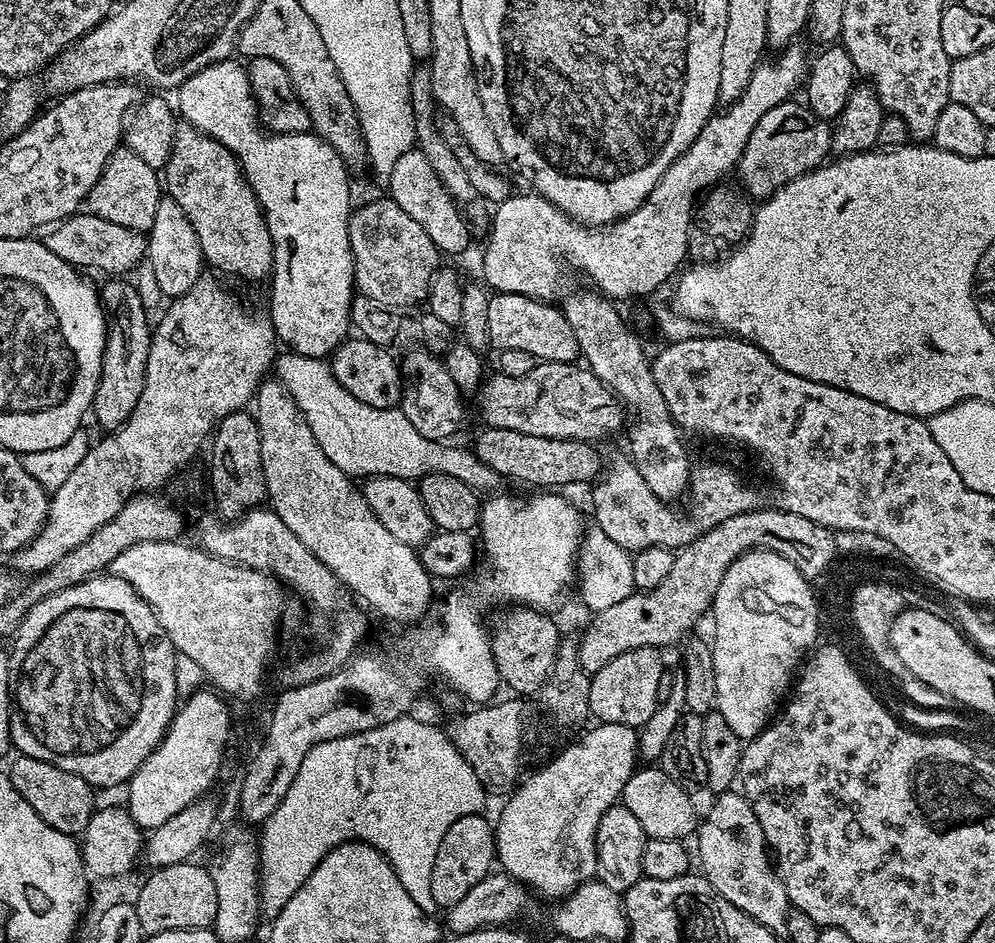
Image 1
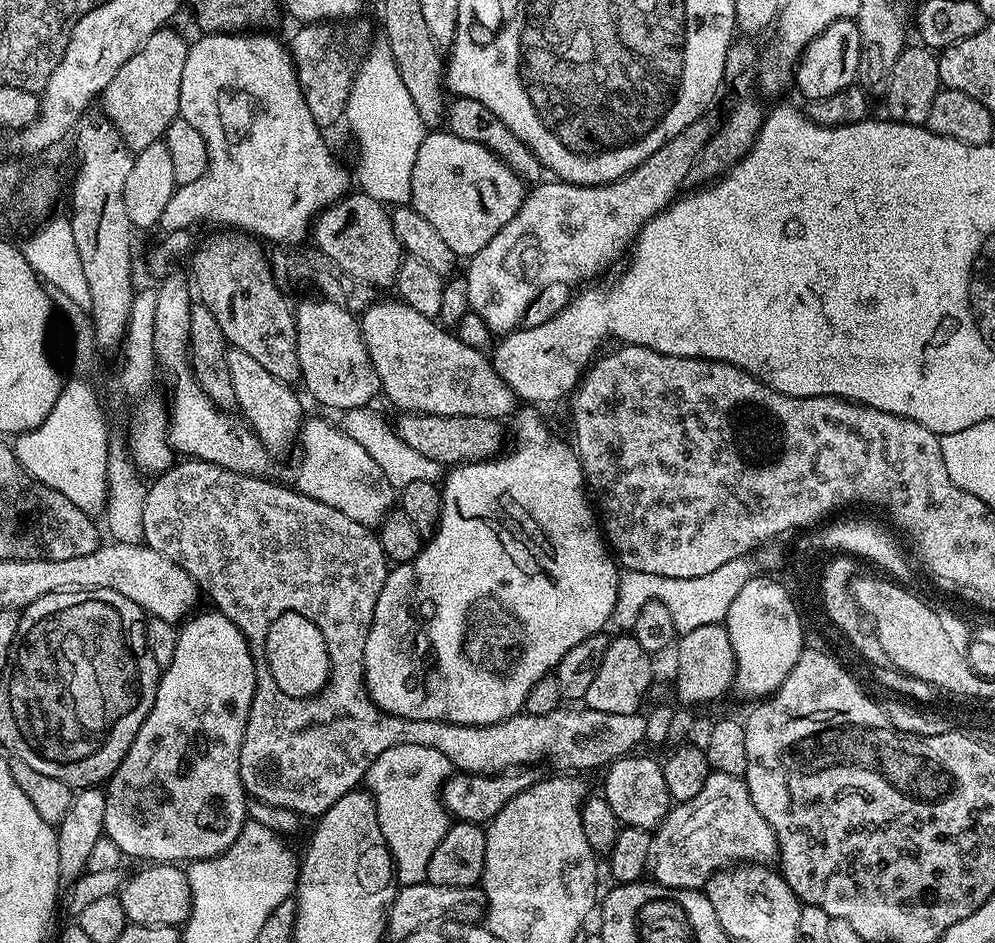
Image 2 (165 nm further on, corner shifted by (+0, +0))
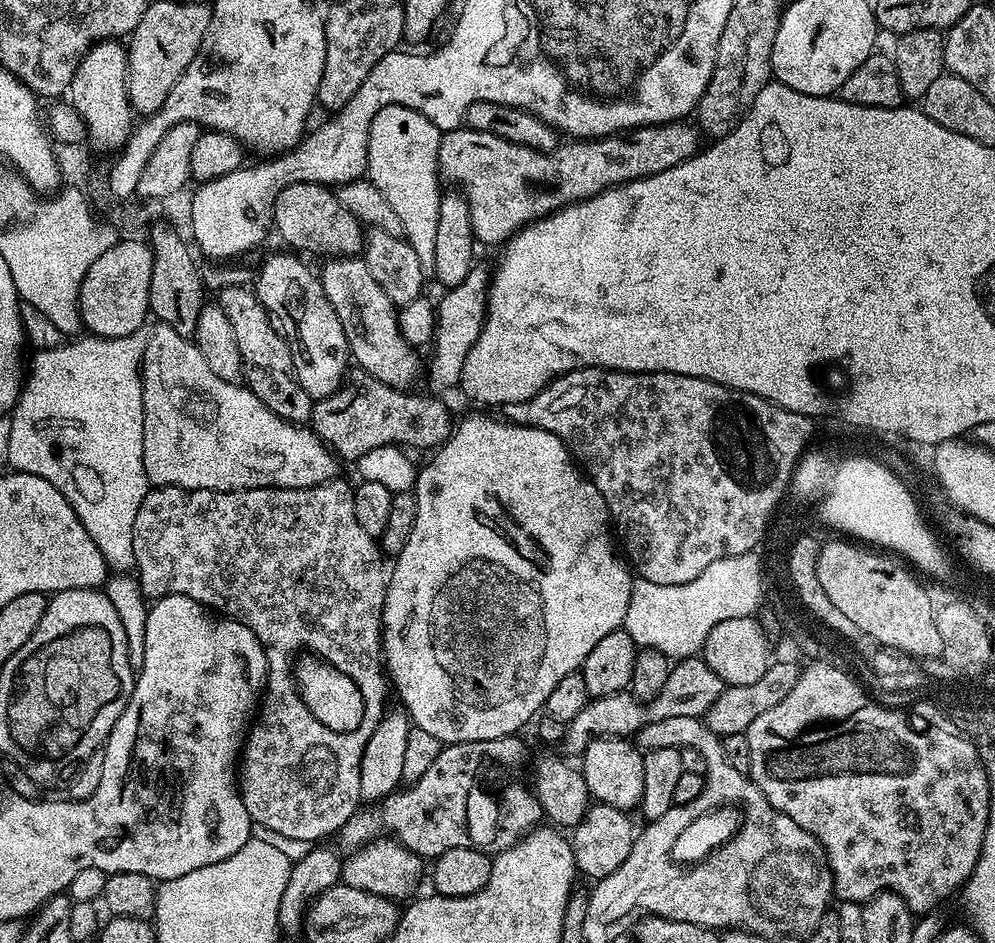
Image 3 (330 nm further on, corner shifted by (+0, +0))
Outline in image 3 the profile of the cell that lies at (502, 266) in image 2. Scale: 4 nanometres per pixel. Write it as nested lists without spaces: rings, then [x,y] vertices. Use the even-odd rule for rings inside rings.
[[[474,266],[470,274],[458,286],[447,289],[444,297],[436,304],[436,334],[430,345],[432,357],[426,360],[426,376],[428,372],[427,391],[432,394],[444,394],[447,388],[455,389],[460,382],[462,366],[466,362],[466,354],[478,340],[488,311],[488,290],[490,287],[489,269]]]

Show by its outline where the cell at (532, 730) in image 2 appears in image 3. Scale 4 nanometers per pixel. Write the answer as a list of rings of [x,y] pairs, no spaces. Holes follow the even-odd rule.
[[[692,715],[689,717],[671,717],[664,718],[659,722],[644,724],[636,733],[634,742],[644,752],[650,749],[692,748],[706,759],[707,770],[703,775],[703,790],[693,801],[696,804],[696,812],[692,812],[690,803],[673,804],[670,810],[666,810],[666,813],[662,814],[660,818],[653,820],[656,824],[660,824],[660,828],[664,828],[664,832],[668,832],[668,828],[676,828],[676,820],[684,820],[690,824],[692,820],[696,820],[717,806],[744,809],[744,800],[728,800],[728,792],[744,792],[744,796],[748,796],[748,800],[752,800],[752,804],[756,804],[756,792],[760,787],[752,781],[747,773],[735,770],[734,766],[731,766],[726,759],[723,739],[714,734],[704,724],[701,717]]]

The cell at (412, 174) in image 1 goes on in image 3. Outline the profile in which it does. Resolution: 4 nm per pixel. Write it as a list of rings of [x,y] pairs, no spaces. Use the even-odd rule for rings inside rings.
[[[671,120],[669,124],[634,128],[627,134],[594,140],[572,138],[552,152],[539,152],[530,150],[530,146],[518,146],[506,142],[506,138],[461,126],[441,135],[438,171],[441,181],[448,183],[449,180],[452,183],[449,185],[464,193],[477,241],[481,245],[500,246],[526,225],[552,215],[567,204],[588,200],[631,180],[662,174],[662,170],[686,162],[701,151],[700,140],[702,133],[695,123]]]

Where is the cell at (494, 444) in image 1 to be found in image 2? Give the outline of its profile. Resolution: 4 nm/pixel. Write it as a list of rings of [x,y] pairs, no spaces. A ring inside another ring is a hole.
[[[400,412],[397,417],[394,427],[400,437],[410,446],[414,446],[414,450],[418,450],[422,458],[430,458],[430,462],[438,462],[442,466],[473,464],[479,460],[495,458],[501,455],[505,447],[505,425],[499,420],[477,416],[439,416],[421,412]]]

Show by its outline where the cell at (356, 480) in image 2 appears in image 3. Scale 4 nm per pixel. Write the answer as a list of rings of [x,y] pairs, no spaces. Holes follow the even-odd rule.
[[[159,322],[151,325],[148,341],[146,342],[146,354],[144,355],[144,362],[140,370],[140,381],[142,382],[142,462],[144,463],[144,469],[148,475],[149,485],[157,488],[187,488],[189,490],[197,488],[198,490],[214,490],[215,492],[241,492],[247,488],[313,488],[318,484],[325,484],[328,480],[337,479],[338,472],[336,472],[336,464],[338,465],[338,457],[315,432],[311,427],[301,426],[299,424],[291,424],[288,420],[278,418],[278,414],[274,414],[271,410],[262,403],[262,401],[251,392],[247,386],[241,386],[239,383],[231,384],[226,382],[222,378],[218,378],[218,374],[214,374],[214,370],[210,370],[210,366],[206,366],[206,358],[202,358],[200,349],[196,347],[195,343],[189,337],[178,334],[178,330],[174,330],[170,326],[161,324]]]

